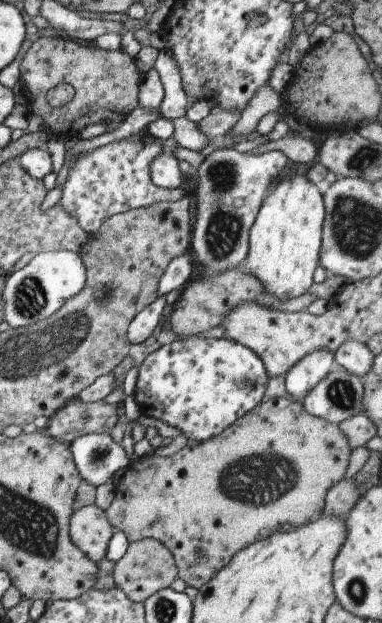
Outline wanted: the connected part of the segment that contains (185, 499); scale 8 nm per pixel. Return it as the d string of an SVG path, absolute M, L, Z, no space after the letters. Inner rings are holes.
M271 398L264 403L260 403L256 408L248 411L239 419L236 419L229 427L226 427L220 434L209 438L208 440L188 440L186 445L174 455L170 457L155 457L152 454L141 458L132 459L118 481L114 486L114 499L106 510L107 521L113 530L123 531L128 544L142 540L152 539L164 545L168 552L172 555L174 566L177 570L177 577L180 578L187 587L198 590L204 583L207 583L212 577L221 571L230 559L249 544L260 539L265 539L271 534L279 530L288 530L301 524L306 524L316 520L323 511L325 505L325 496L328 489L343 479L343 475L348 466L349 454L351 448L348 446L347 440L339 431L339 428L328 421L315 416L310 416L302 407L300 402L294 399ZM254 479L268 479L268 485L260 483L256 485L254 491ZM262 493L270 493L272 497L266 501L266 497L262 499Z

